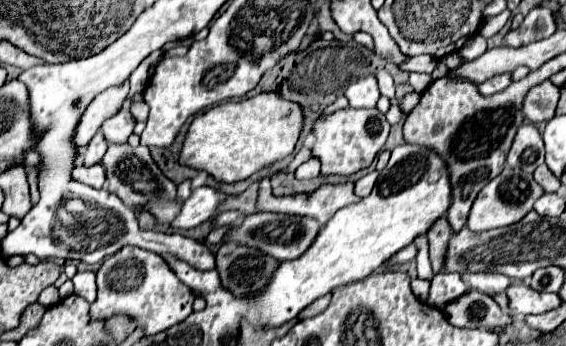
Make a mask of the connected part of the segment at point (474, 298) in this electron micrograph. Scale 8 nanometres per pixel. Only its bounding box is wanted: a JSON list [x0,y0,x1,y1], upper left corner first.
[443,290,511,328]

